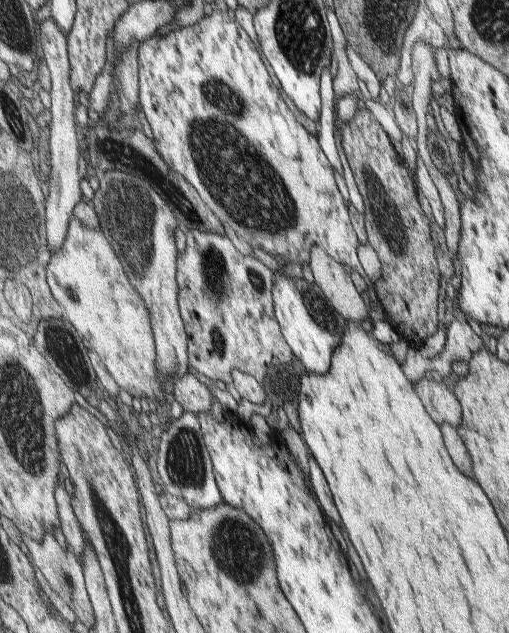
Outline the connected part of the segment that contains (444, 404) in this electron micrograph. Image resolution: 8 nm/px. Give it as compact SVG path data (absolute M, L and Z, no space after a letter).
M425 377L420 378L416 384L418 396L420 396L422 404L428 404L426 413L434 420L434 423L440 426L446 422L456 429L456 426L460 424L461 407L453 392L445 388L442 382L428 380Z

